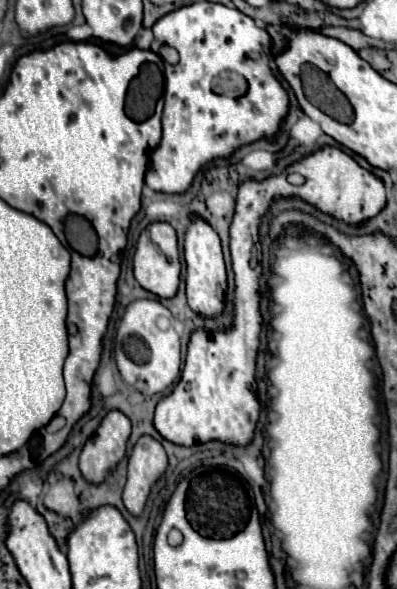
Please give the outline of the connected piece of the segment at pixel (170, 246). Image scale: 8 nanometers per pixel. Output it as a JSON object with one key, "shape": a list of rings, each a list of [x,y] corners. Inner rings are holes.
{"shape":[[[155,222],[141,232],[135,260],[133,260],[133,272],[135,272],[135,280],[145,290],[153,292],[159,298],[173,298],[177,294],[177,288],[181,282],[181,262],[179,262],[179,250],[177,250],[177,234],[171,224]]]}

